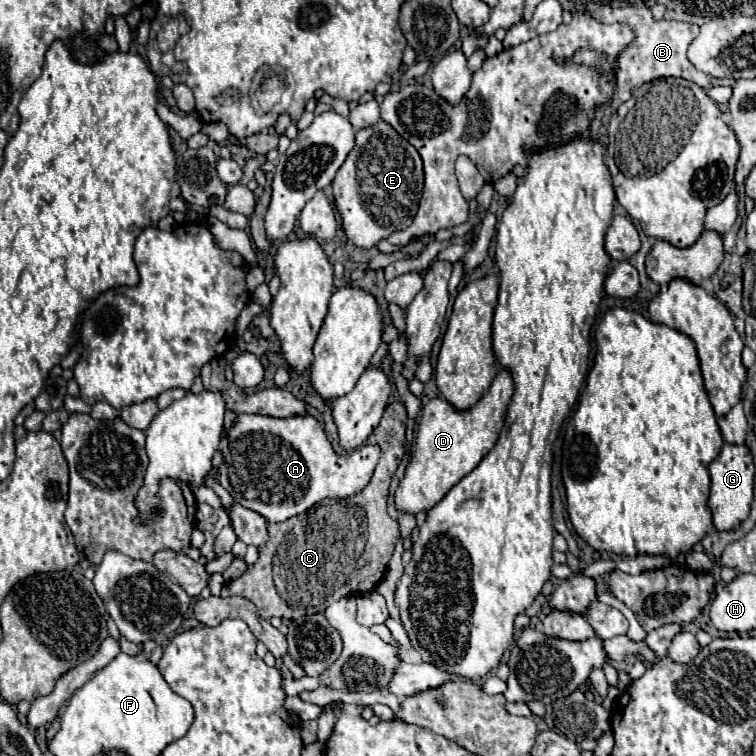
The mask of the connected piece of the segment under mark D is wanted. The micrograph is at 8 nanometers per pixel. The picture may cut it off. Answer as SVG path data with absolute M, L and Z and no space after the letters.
M501 370L495 376L491 388L469 412L457 412L441 396L429 400L423 406L413 456L405 468L403 480L395 490L395 508L399 512L411 516L417 516L419 512L429 512L435 504L439 504L445 498L445 494L461 478L465 478L481 462L481 458L497 442L511 394L513 394L513 380L509 372Z

